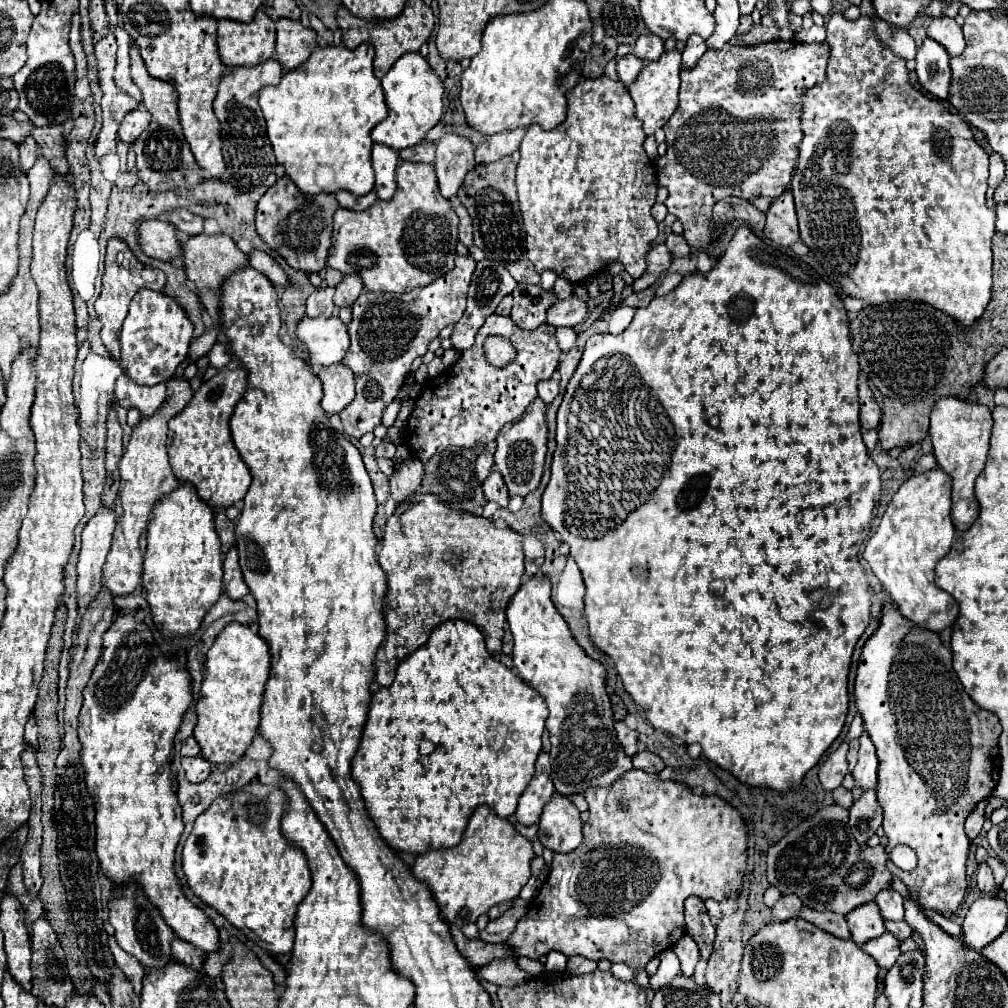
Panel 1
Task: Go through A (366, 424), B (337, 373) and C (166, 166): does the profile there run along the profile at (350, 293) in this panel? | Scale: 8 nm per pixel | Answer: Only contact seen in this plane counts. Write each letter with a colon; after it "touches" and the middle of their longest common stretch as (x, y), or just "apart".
A: touches (357, 297)
B: apart
C: apart

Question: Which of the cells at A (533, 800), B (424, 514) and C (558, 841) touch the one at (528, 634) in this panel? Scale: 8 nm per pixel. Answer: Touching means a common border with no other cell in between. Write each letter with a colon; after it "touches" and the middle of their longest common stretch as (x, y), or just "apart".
A: touches (550, 773)
B: touches (509, 602)
C: touches (562, 795)

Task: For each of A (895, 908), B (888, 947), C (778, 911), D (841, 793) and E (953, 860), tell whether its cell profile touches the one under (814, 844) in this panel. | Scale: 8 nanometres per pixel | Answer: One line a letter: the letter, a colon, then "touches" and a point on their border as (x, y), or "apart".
A: touches (887, 888)
B: apart
C: touches (795, 895)
D: touches (842, 805)
E: touches (897, 877)

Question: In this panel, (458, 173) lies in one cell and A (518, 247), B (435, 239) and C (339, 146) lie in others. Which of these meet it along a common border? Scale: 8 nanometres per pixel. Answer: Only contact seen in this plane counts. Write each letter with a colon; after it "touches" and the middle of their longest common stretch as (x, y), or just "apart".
A: touches (464, 178)
B: touches (437, 184)
C: apart

